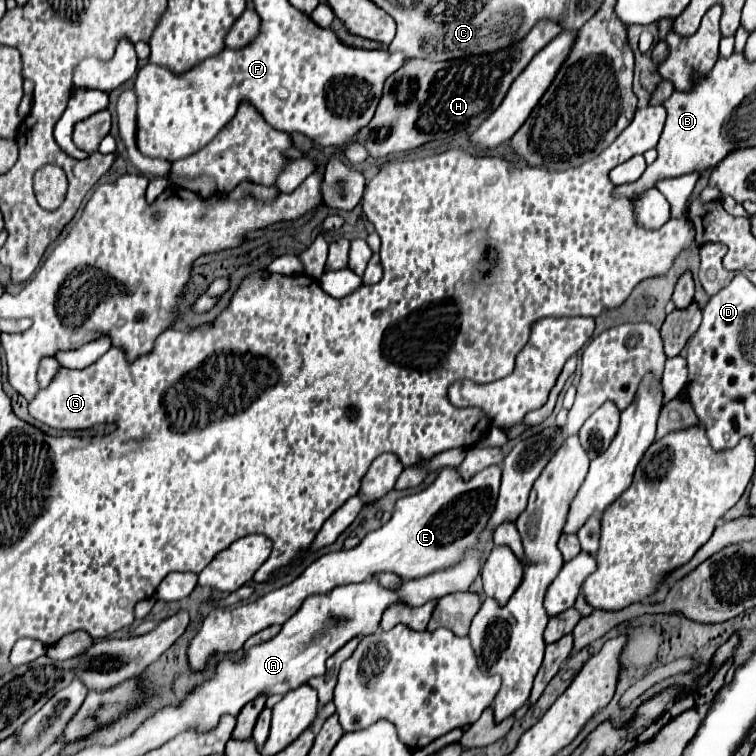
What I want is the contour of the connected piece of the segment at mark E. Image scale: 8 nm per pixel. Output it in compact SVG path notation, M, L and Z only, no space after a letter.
M489 466L467 482L455 472L455 468L443 468L431 486L417 494L399 498L395 502L391 520L379 530L369 532L359 542L359 546L319 556L291 584L271 590L255 602L243 604L235 610L217 608L211 612L189 644L188 659L191 668L202 670L213 654L237 652L239 648L243 648L247 638L257 634L259 630L271 624L285 624L299 610L299 604L303 604L303 600L309 596L327 594L331 592L331 588L343 584L363 582L377 572L393 572L409 580L423 578L437 570L447 570L451 568L451 564L459 564L459 558L463 558L481 542L483 528L487 528L491 510L495 510L499 482L499 466Z

